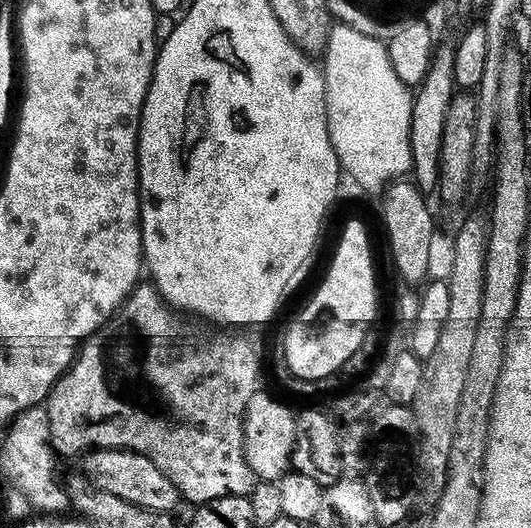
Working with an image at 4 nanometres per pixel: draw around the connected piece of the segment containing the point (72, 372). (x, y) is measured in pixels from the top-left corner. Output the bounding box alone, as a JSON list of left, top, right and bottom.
[52,301,260,504]

